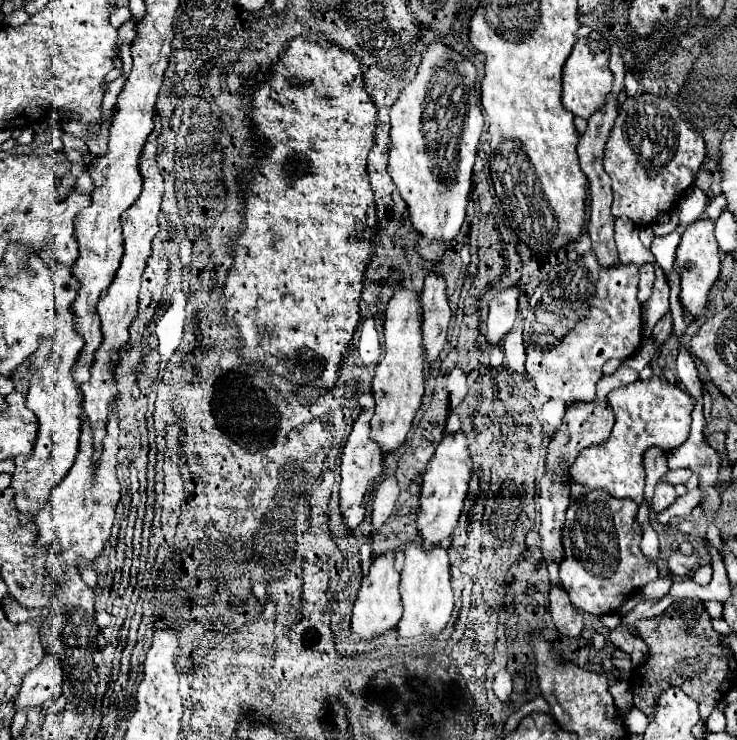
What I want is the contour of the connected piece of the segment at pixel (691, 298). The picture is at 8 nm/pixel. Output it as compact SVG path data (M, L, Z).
M698 219L690 223L684 233L682 241L676 251L676 265L680 269L680 301L686 311L686 317L694 319L704 315L704 307L708 303L708 293L714 287L720 275L720 249L714 237L714 221L712 219Z

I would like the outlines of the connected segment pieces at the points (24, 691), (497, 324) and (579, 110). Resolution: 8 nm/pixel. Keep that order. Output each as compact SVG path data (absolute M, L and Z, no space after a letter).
M46 653L42 661L24 675L20 693L16 697L16 709L30 709L44 705L50 697L58 695L64 685L64 669L54 653Z
M518 287L506 289L492 299L488 313L488 329L486 329L488 345L500 345L500 341L514 325L516 309L518 309Z
M592 31L588 37L578 39L578 43L572 49L572 55L564 65L564 77L562 77L562 103L568 111L572 111L578 117L590 119L608 101L614 81L614 75L608 65L610 65L610 43L606 37L602 37L600 31Z

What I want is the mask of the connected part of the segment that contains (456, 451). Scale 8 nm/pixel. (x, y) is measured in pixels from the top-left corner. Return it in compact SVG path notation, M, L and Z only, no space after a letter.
M464 431L444 433L444 439L436 447L434 457L426 465L422 477L422 497L420 497L420 513L418 513L418 529L420 541L426 547L438 545L450 539L458 517L464 507L464 499L468 495L468 481L472 475L472 461L470 461L470 441Z

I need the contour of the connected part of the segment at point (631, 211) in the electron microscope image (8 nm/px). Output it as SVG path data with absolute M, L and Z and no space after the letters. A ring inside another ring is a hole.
M638 93L618 111L604 149L604 171L612 179L612 215L630 217L636 225L652 225L660 215L676 209L694 185L706 157L704 137L682 121L680 109L668 99Z

